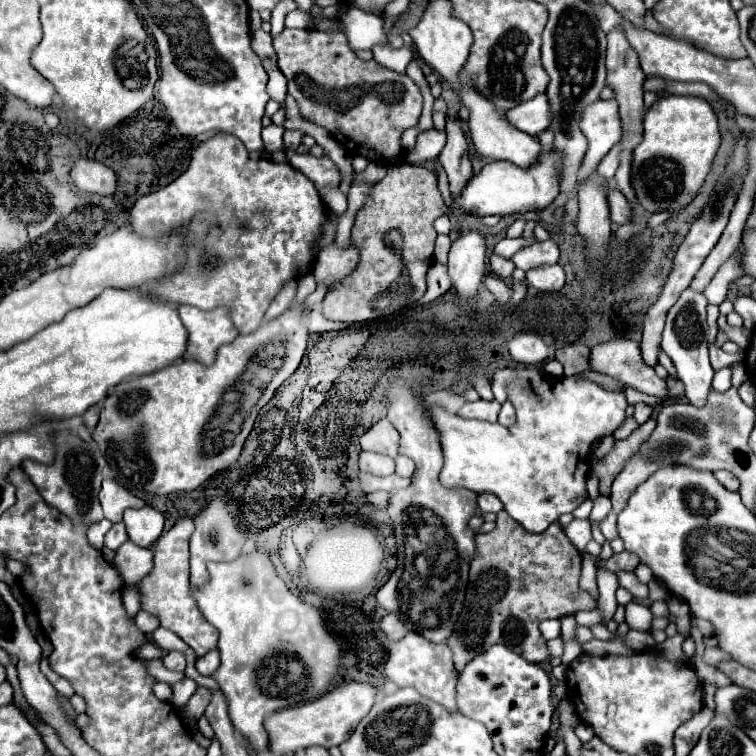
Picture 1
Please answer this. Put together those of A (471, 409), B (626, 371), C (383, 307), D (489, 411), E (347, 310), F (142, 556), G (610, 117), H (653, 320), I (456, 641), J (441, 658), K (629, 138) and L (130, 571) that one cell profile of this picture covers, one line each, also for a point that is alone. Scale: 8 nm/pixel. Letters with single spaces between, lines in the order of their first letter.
A D
B
C E
F L
G
H
I
J
K

